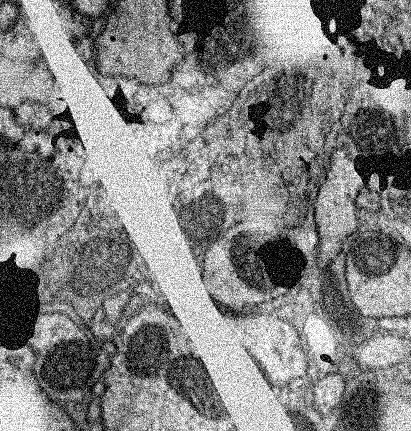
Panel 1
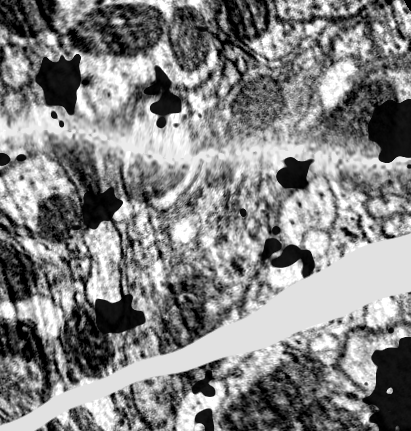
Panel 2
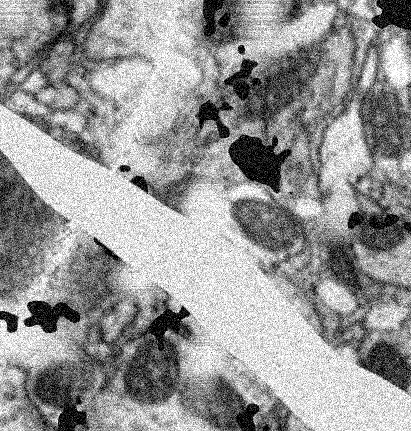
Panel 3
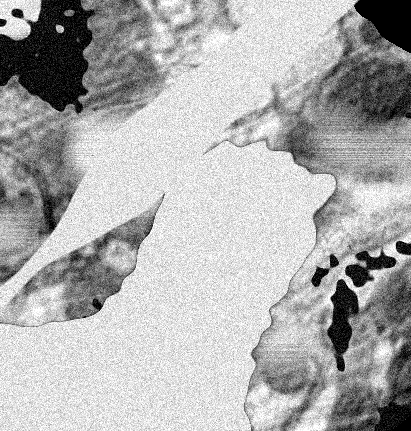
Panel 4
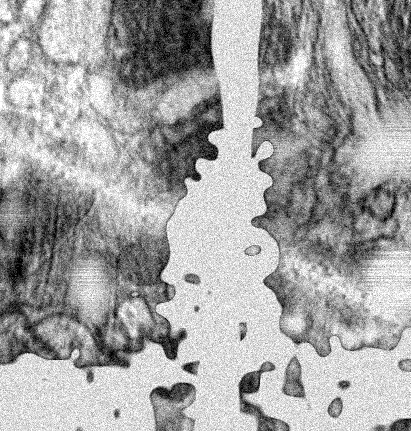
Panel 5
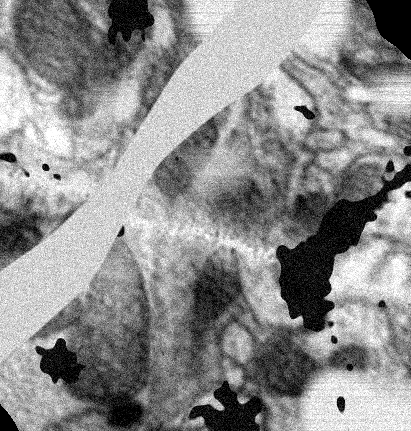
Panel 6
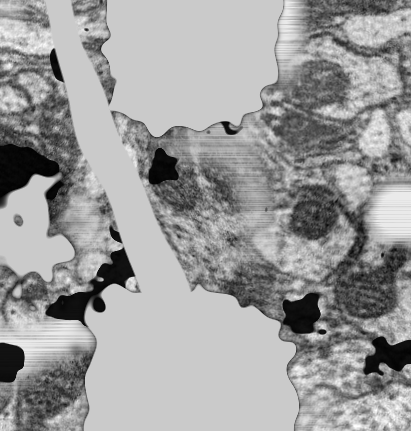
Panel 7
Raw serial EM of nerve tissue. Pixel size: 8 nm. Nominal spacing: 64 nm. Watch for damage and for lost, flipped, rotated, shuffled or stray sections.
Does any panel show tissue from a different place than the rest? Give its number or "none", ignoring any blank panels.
none

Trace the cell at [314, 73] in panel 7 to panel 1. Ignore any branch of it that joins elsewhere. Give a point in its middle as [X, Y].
[385, 278]

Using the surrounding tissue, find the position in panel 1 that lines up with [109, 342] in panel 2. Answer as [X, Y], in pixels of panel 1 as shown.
[357, 125]

